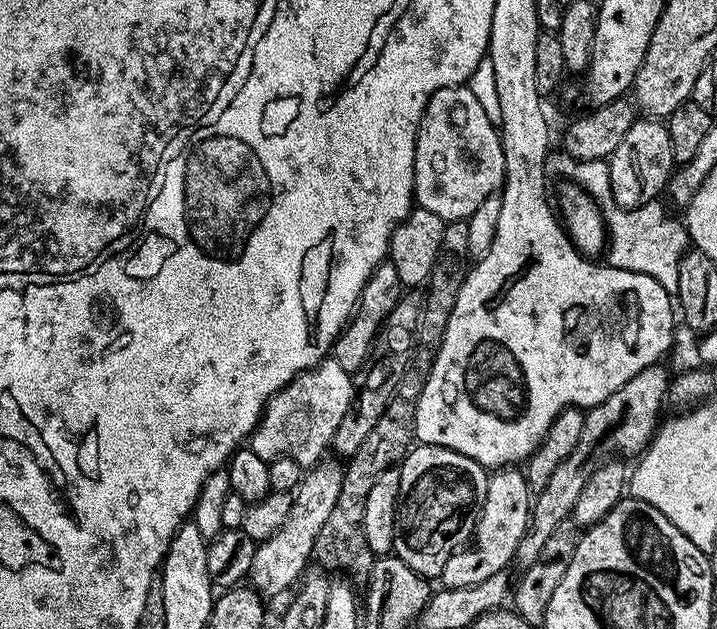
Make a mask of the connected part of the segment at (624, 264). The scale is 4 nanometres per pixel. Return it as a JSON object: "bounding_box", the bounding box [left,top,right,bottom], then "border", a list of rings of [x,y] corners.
{"bounding_box":[572,160,690,294],"border":[[[578,160],[572,165],[573,182],[579,189],[588,193],[600,207],[604,216],[608,237],[606,260],[612,268],[630,270],[631,273],[646,274],[654,278],[669,294],[675,293],[678,286],[678,270],[681,259],[690,246],[687,227],[670,217],[657,199],[636,208],[624,208],[614,198],[610,182],[609,166],[605,160]]]}

